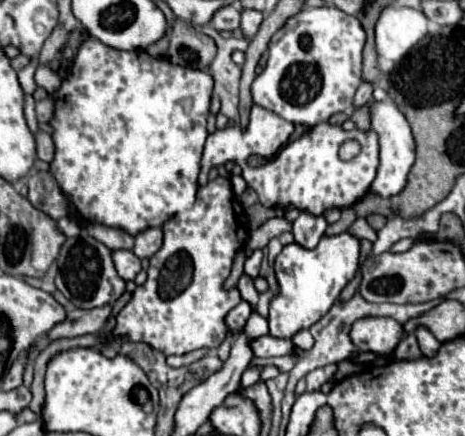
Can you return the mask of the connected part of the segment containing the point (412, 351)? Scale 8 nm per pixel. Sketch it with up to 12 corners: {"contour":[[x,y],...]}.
{"contour":[[405,333],[393,359],[419,359],[421,351],[415,333]]}

